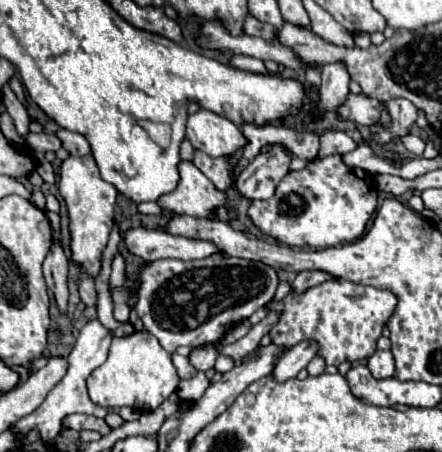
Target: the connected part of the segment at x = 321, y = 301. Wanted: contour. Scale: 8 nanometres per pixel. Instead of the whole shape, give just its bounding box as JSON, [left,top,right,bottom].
[268,279,398,367]

